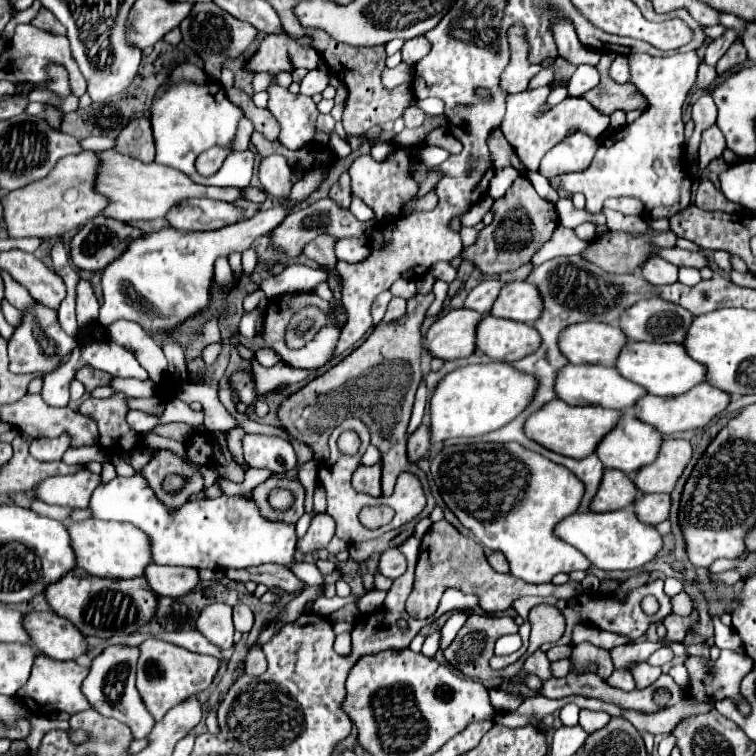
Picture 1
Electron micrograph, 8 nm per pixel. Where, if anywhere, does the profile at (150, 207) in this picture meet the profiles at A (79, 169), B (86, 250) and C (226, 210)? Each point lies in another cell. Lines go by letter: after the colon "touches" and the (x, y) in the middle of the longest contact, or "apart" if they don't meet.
A: touches (96, 183)
B: touches (113, 218)
C: touches (198, 197)

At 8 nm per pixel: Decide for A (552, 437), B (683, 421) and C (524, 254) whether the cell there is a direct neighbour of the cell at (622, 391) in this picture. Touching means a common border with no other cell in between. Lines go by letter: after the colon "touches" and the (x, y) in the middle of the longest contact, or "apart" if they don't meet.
A: touches (588, 405)
B: touches (637, 400)
C: apart

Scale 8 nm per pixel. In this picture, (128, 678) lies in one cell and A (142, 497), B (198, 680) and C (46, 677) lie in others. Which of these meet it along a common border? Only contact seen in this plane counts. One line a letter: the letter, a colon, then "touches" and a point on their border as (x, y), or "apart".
A: apart
B: touches (137, 688)
C: touches (82, 691)

